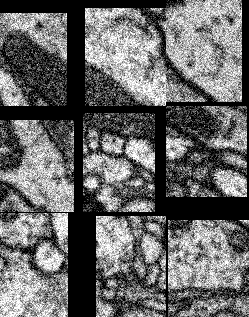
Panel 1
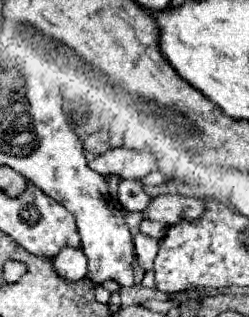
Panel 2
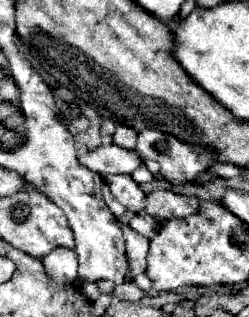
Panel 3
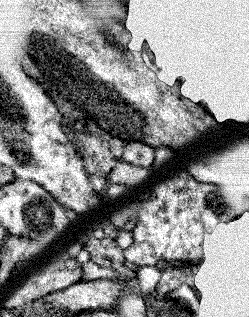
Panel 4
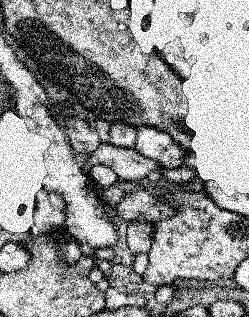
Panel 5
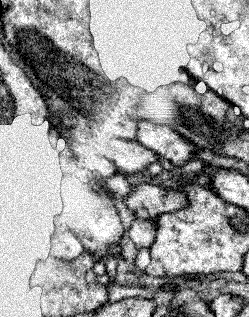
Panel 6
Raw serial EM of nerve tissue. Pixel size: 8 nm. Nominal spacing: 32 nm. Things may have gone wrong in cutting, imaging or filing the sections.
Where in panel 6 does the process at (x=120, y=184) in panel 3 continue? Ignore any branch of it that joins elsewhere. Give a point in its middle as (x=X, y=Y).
(x=118, y=186)

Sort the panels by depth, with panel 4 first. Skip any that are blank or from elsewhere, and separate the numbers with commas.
4, 5, 6, 1, 2, 3

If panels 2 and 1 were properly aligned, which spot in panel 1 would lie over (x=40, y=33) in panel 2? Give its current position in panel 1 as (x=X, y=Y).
(x=34, y=47)

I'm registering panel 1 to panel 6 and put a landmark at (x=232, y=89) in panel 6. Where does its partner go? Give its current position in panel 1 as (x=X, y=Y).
(x=222, y=91)

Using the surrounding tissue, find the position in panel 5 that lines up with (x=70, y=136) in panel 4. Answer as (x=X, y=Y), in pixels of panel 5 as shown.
(x=55, y=118)

